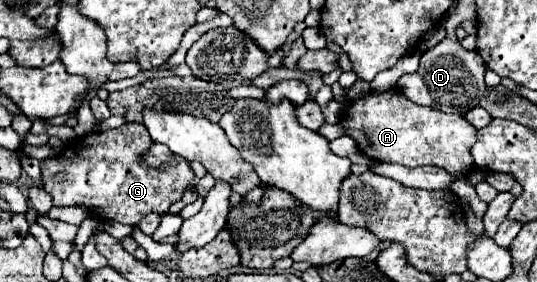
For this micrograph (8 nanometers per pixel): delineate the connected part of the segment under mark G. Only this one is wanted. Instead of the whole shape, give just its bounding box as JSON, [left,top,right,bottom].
[41,123,195,225]

